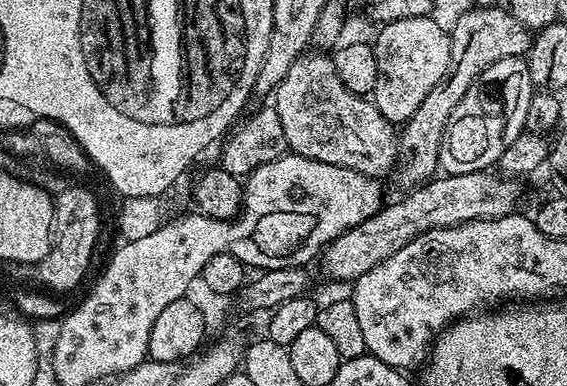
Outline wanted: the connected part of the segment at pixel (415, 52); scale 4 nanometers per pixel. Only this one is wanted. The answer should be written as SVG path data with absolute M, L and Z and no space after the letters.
M435 17L415 18L414 20L394 20L379 27L374 41L377 56L376 88L370 95L378 112L393 124L403 124L414 112L418 104L426 100L430 88L444 79L450 64L449 31L435 22Z

